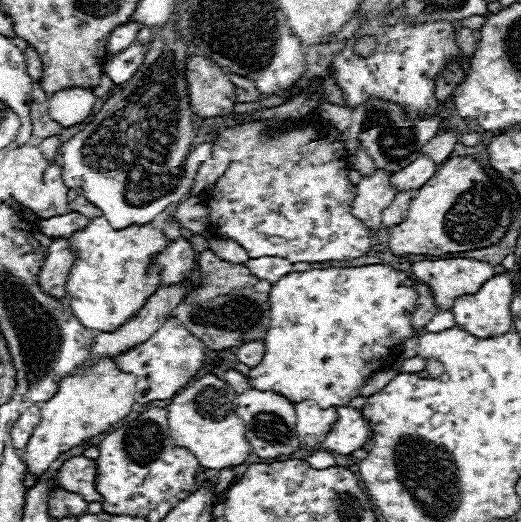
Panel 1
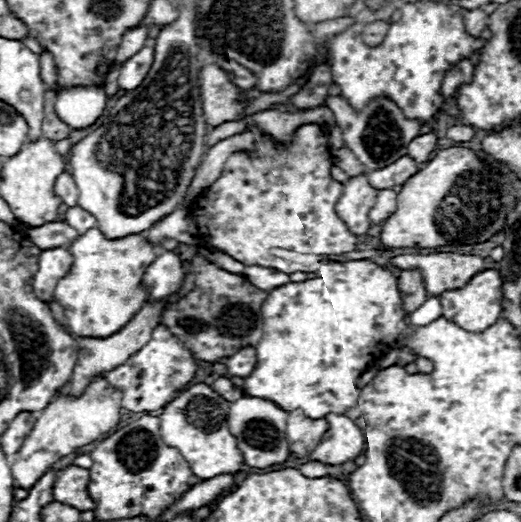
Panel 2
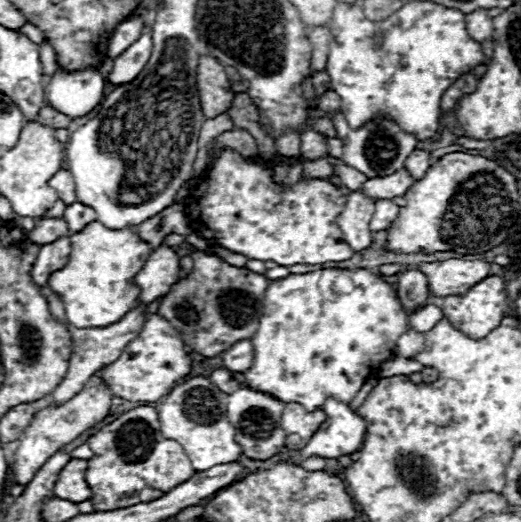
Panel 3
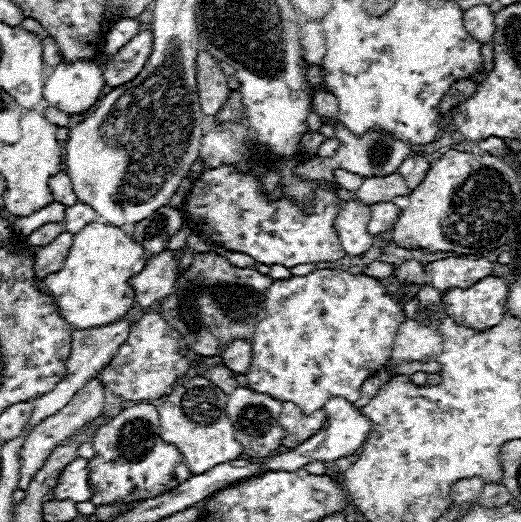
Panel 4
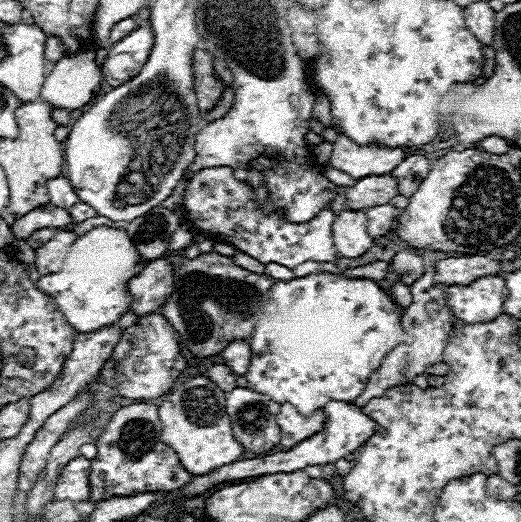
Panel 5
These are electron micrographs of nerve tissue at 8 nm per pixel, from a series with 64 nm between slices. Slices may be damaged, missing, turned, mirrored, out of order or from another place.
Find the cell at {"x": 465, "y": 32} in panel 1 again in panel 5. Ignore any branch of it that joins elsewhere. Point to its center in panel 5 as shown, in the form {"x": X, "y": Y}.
{"x": 479, "y": 16}

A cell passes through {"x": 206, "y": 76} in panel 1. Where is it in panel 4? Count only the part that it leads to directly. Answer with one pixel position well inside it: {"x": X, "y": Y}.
{"x": 212, "y": 87}

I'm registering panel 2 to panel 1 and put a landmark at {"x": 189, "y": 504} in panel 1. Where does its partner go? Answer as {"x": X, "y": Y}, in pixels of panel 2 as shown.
{"x": 181, "y": 514}

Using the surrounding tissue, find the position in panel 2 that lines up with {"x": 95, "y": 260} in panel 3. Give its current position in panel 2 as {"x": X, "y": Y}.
{"x": 97, "y": 268}

